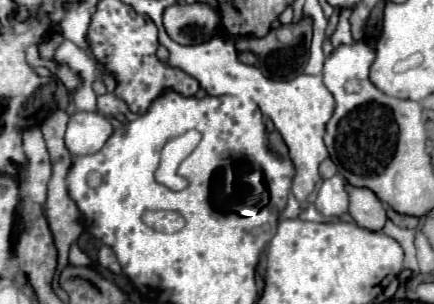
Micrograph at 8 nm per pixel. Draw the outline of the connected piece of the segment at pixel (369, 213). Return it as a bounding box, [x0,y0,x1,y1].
[349,185,387,231]

